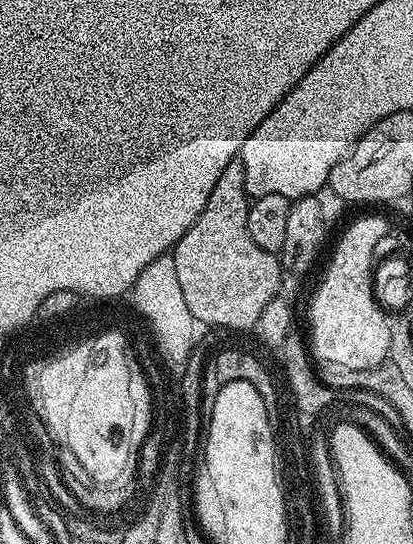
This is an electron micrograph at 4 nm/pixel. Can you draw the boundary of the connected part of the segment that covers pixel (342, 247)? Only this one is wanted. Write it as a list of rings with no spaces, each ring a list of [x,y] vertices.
[[[364,215],[341,233],[308,311],[308,319],[312,322],[310,351],[313,356],[332,359],[332,362],[358,370],[374,369],[389,358],[389,318],[373,290],[372,261],[376,246],[387,235],[388,223],[380,215]]]

